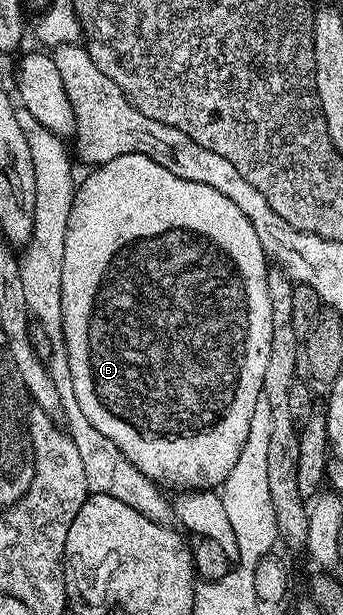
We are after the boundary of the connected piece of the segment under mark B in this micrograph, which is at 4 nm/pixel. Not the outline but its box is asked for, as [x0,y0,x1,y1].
[60,153,273,491]

